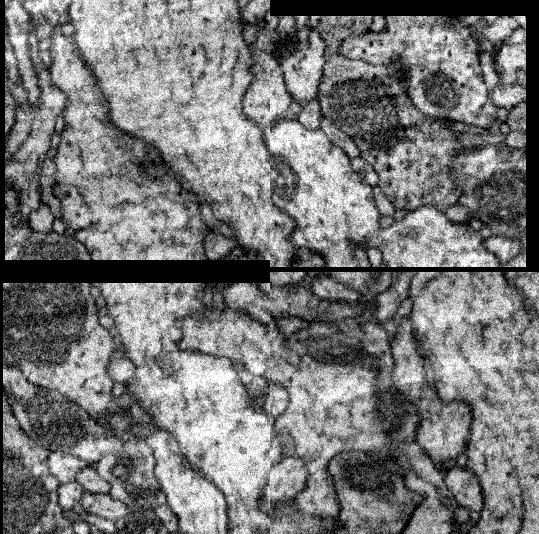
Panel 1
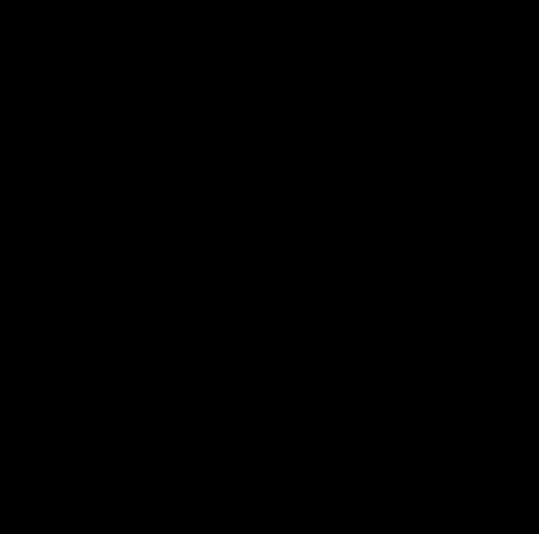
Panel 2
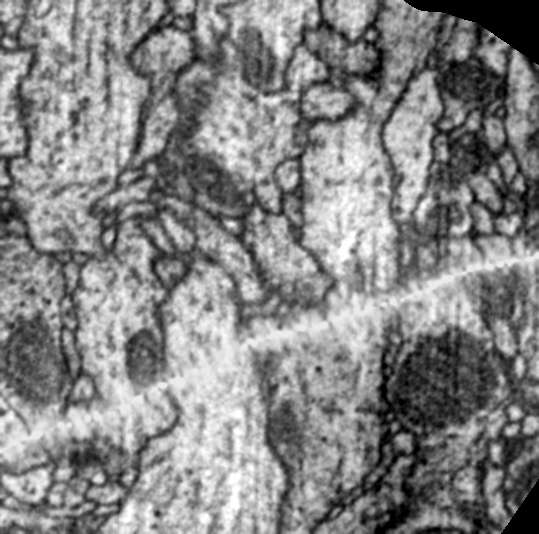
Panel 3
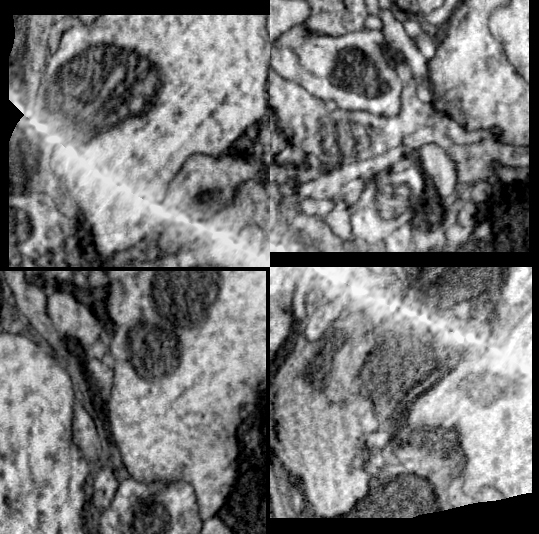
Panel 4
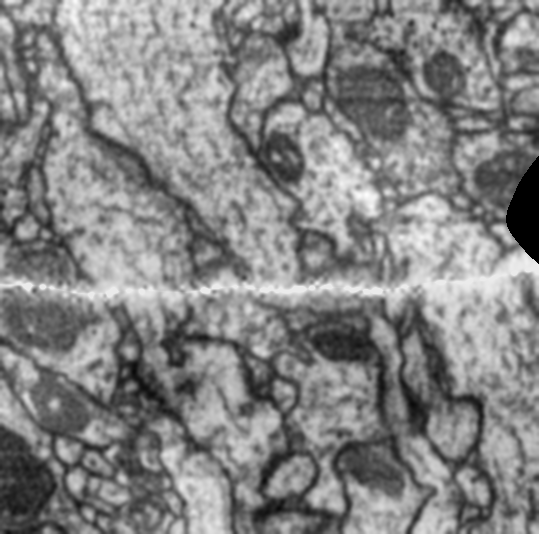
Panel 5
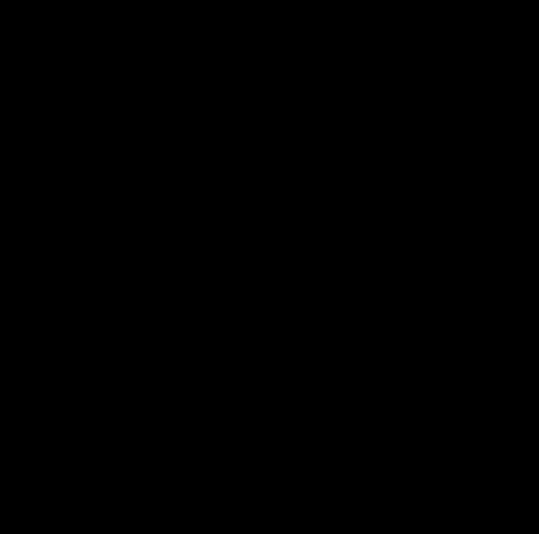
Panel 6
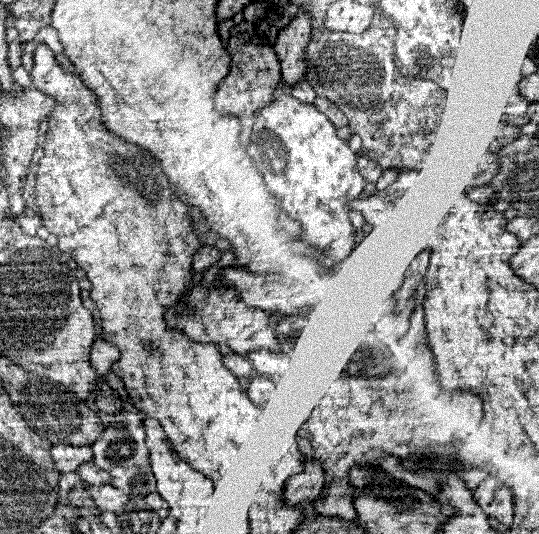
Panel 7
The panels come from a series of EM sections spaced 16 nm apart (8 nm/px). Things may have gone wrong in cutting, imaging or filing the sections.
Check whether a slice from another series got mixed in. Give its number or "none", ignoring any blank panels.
4

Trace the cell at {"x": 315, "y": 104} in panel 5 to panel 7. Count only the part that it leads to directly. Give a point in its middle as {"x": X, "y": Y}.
{"x": 302, "y": 91}

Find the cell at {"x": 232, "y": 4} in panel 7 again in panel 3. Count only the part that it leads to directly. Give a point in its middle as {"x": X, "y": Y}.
{"x": 112, "y": 493}

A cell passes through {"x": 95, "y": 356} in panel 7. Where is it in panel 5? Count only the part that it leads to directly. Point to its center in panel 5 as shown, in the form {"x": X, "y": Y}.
{"x": 130, "y": 347}

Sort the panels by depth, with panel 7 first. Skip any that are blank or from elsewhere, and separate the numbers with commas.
7, 3, 1, 5

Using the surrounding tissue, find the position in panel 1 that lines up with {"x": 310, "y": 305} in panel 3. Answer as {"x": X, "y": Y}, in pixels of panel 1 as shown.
{"x": 188, "y": 315}

